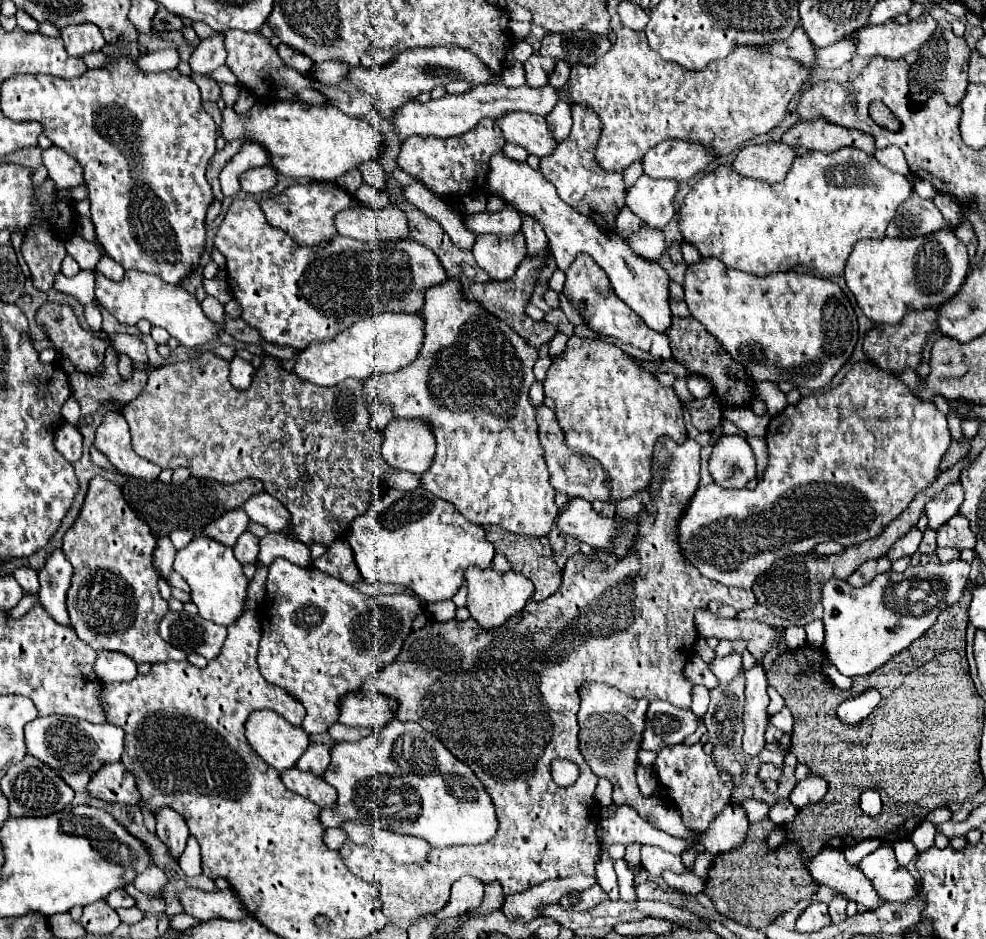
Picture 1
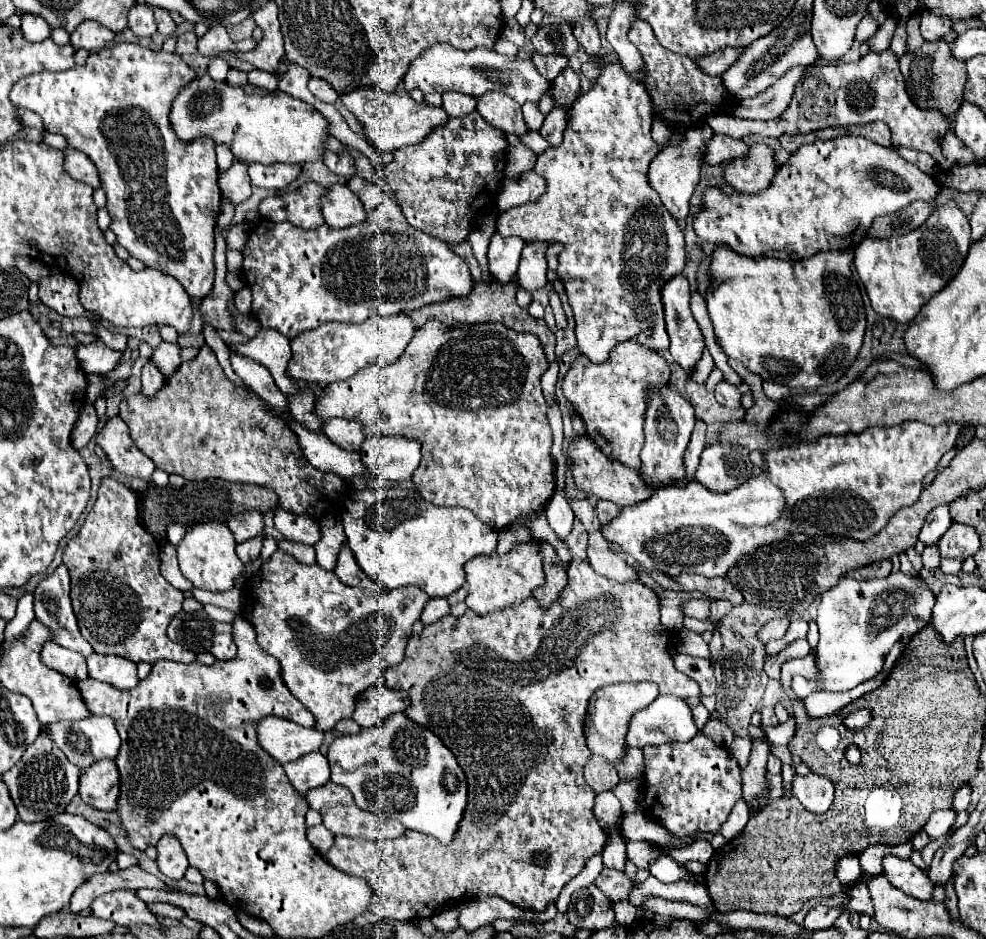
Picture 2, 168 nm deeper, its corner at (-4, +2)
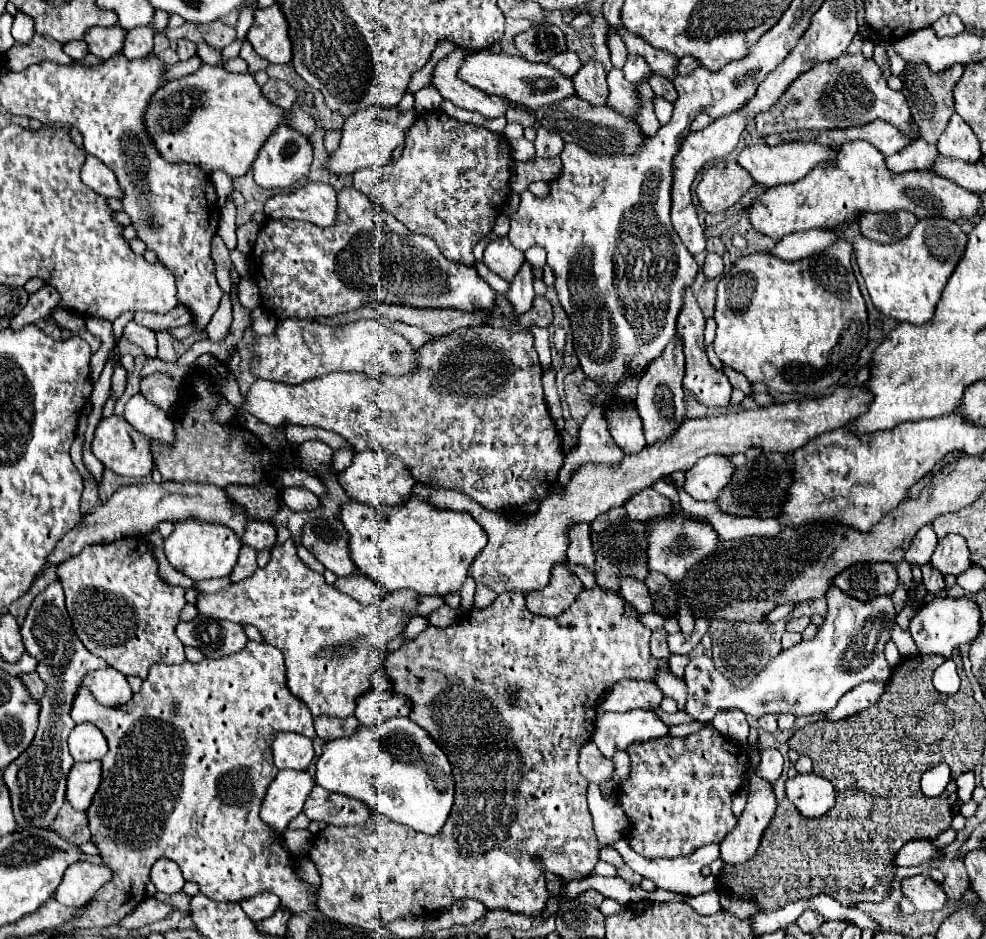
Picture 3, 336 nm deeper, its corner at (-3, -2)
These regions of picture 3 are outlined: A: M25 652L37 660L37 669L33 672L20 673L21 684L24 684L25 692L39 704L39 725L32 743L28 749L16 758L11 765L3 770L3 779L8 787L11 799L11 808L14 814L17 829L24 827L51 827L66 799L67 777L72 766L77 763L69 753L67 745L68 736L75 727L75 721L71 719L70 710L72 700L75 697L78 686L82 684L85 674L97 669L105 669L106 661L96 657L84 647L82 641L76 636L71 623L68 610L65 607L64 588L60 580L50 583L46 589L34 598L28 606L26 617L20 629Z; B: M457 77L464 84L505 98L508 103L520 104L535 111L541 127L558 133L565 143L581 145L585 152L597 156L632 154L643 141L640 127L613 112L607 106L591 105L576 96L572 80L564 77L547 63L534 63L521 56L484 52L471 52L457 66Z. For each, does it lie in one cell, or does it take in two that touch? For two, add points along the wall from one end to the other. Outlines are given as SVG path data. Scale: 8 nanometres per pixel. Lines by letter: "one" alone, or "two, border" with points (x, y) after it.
A: two, border (35, 672), (39, 674), (47, 685), (46, 694), (40, 701), (40, 704)
B: two, border (574, 94), (549, 104), (543, 104), (536, 111)

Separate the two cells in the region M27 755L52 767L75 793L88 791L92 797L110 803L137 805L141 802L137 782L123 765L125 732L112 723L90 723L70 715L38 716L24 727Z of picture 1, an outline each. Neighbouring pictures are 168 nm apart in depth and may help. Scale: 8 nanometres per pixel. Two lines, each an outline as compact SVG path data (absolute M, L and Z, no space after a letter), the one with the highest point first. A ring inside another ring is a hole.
M55 714L38 716L24 727L24 741L27 755L35 756L52 767L75 793L88 791L87 785L93 775L104 765L122 760L125 752L125 732L112 723L90 723L70 715Z
M122 760L101 767L87 785L87 790L96 799L110 803L137 805L141 802L137 782Z

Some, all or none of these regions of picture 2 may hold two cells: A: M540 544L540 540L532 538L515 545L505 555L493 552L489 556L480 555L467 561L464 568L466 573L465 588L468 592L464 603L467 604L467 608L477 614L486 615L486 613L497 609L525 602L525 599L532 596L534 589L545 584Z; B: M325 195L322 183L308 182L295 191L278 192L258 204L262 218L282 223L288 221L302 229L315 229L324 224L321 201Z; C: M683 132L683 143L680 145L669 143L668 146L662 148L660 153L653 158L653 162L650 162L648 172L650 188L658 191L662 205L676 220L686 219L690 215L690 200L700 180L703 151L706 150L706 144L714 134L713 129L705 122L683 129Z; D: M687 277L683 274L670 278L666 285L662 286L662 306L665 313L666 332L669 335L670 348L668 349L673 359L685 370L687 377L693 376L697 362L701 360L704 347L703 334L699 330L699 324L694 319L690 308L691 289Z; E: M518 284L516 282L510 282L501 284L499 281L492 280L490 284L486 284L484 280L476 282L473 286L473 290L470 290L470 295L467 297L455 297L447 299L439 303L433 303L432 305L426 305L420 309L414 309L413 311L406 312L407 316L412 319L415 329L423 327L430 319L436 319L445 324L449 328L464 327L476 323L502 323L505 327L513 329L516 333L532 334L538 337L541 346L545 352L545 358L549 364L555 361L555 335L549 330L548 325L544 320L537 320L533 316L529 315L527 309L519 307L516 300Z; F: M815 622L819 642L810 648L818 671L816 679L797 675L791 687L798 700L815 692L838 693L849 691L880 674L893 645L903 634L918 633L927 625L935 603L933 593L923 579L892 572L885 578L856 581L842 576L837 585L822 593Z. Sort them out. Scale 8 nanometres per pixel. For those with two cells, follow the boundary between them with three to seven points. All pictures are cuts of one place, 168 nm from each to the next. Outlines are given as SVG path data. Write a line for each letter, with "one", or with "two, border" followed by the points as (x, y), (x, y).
A: one
B: one
C: one
D: one
E: one
F: one

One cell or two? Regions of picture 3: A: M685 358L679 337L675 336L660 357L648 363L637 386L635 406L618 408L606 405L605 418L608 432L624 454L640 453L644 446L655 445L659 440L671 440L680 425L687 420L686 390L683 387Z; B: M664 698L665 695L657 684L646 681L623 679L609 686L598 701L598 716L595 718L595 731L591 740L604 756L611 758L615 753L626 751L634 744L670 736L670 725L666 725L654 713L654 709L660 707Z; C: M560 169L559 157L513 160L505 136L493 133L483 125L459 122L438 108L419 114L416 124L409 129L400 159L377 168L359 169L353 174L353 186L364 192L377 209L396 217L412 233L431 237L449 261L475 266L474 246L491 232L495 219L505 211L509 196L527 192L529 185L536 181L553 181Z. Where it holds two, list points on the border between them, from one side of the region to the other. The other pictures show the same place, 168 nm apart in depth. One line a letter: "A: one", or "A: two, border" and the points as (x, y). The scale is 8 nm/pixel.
A: two, border (634, 407), (640, 419), (645, 445)
B: two, border (653, 710), (632, 709), (625, 712), (601, 712), (598, 715)
C: two, border (513, 160), (509, 179), (509, 187), (512, 193)

